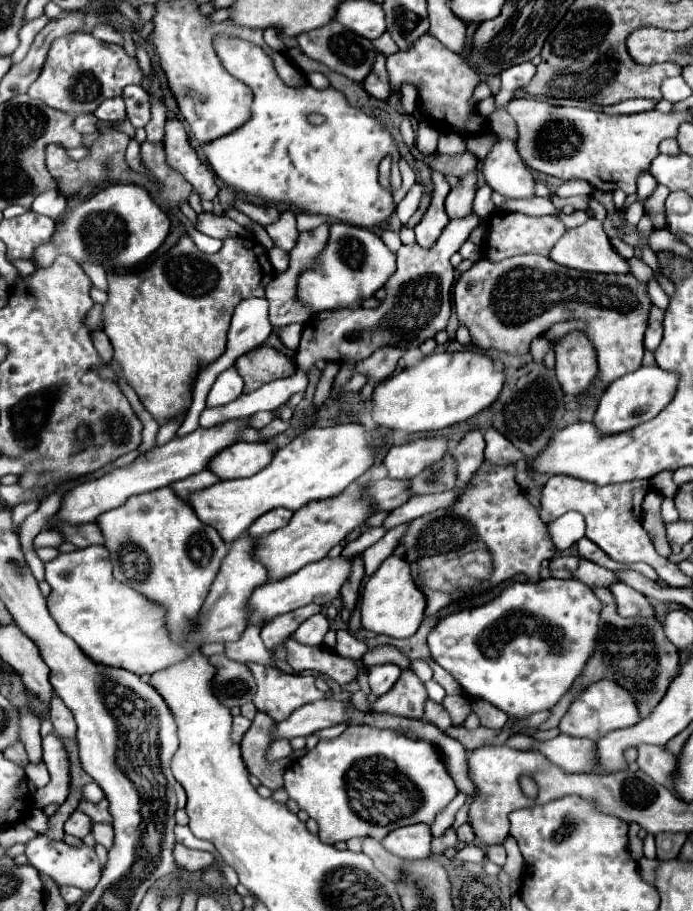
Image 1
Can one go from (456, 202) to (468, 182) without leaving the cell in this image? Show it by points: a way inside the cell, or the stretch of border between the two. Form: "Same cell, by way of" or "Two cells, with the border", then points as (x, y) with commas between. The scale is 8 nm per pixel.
Same cell, by way of (465, 194)

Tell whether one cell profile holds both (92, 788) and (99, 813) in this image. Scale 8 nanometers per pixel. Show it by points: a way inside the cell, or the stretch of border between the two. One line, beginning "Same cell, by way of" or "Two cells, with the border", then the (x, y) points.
Two cells, with the border (83, 797), (89, 803), (99, 803), (99, 801), (102, 801), (104, 798), (106, 798)

